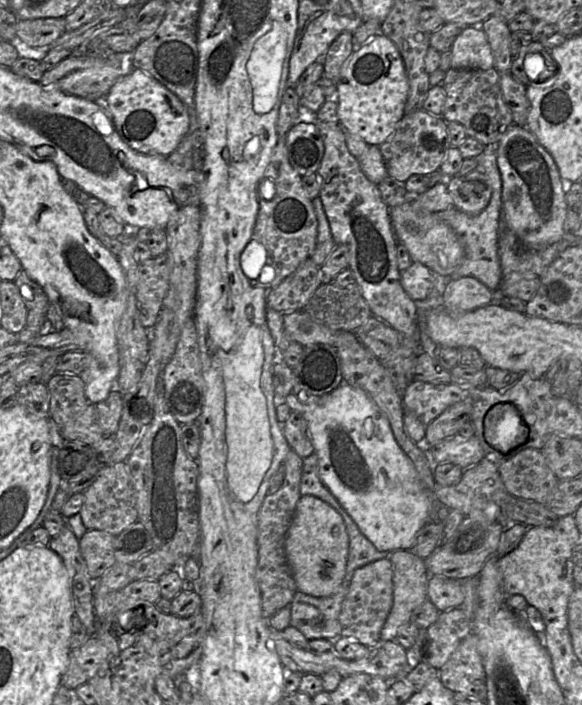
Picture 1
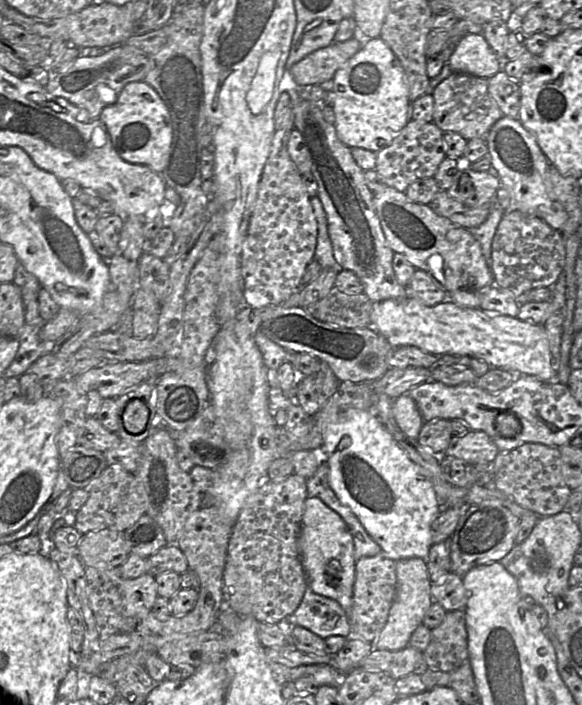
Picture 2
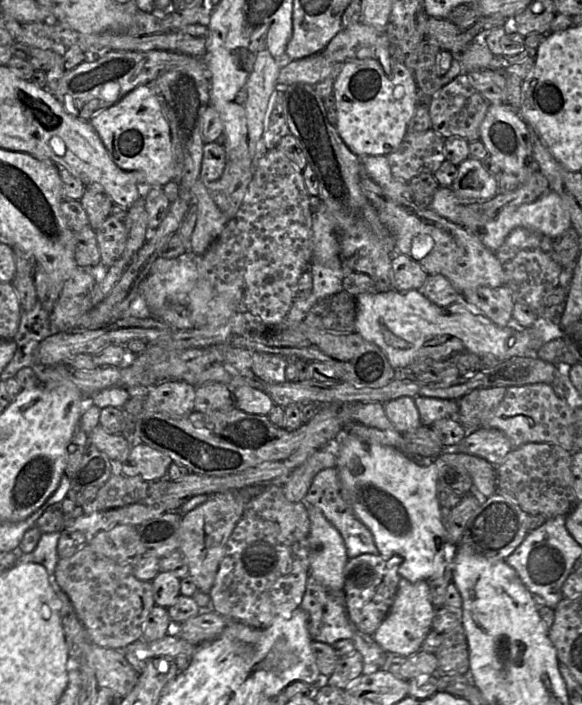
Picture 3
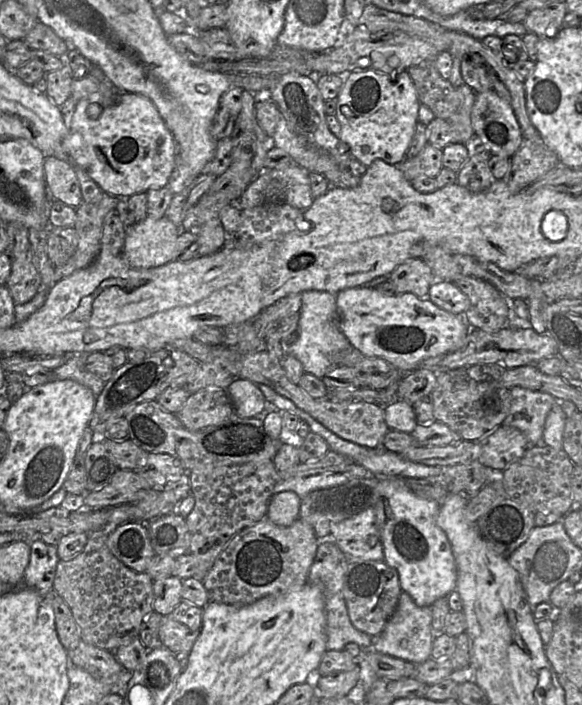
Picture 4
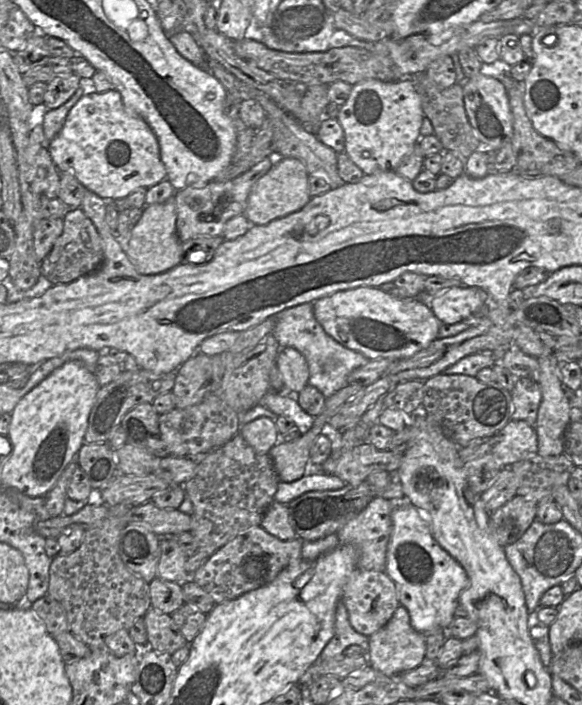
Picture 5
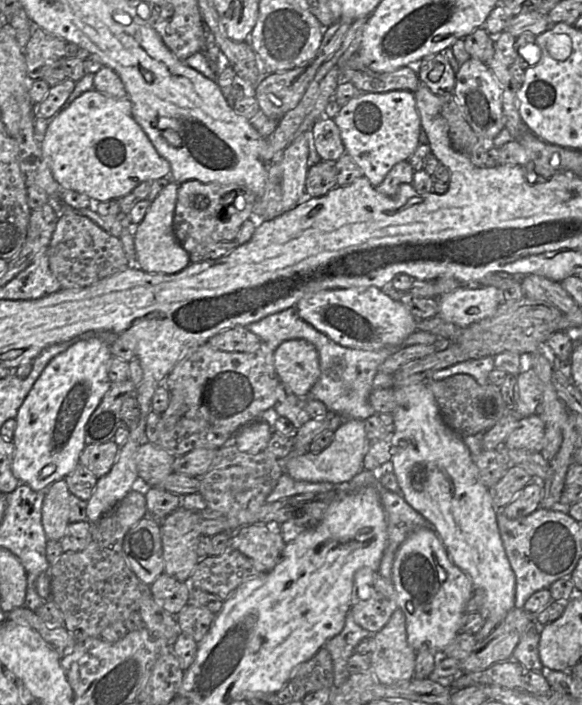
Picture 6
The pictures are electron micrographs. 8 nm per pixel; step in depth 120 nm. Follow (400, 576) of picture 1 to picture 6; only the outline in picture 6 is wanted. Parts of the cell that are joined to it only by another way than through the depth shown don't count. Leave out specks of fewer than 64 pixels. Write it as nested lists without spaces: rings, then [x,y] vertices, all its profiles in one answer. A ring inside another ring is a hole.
[[[397,609],[388,623],[373,635],[371,672],[383,685],[393,686],[414,678],[417,652],[408,644],[406,618]]]

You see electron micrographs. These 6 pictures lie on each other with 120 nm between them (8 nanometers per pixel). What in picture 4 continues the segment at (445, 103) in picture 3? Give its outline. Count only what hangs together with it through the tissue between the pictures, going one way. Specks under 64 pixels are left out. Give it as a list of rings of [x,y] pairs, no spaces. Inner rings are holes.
[[[467,84],[458,87],[460,105],[449,119],[434,119],[427,126],[428,143],[436,148],[444,149],[449,144],[466,144],[475,136],[471,113],[476,92]]]

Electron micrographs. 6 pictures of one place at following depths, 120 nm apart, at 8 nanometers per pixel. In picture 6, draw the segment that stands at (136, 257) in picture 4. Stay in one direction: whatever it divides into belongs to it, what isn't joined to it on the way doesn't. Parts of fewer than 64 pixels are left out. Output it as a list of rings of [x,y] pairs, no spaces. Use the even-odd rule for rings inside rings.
[[[170,181],[157,198],[151,202],[143,220],[136,226],[135,248],[140,269],[150,274],[174,274],[190,263],[187,251],[178,242],[173,231],[174,211],[179,184]]]

